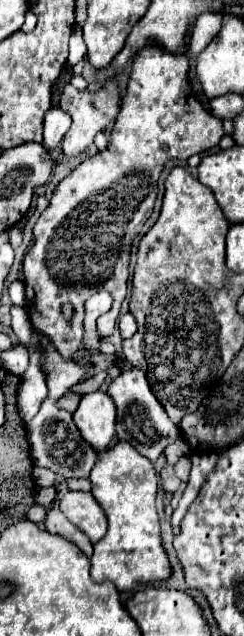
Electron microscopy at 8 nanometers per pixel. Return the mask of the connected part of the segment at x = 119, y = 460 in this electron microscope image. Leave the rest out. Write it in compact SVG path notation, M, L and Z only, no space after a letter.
M119 442L99 456L89 479L91 492L109 520L109 530L105 538L95 544L91 558L93 582L113 582L119 592L165 584L173 576L173 568L161 544L156 508L158 477L153 464L135 452L129 442Z

